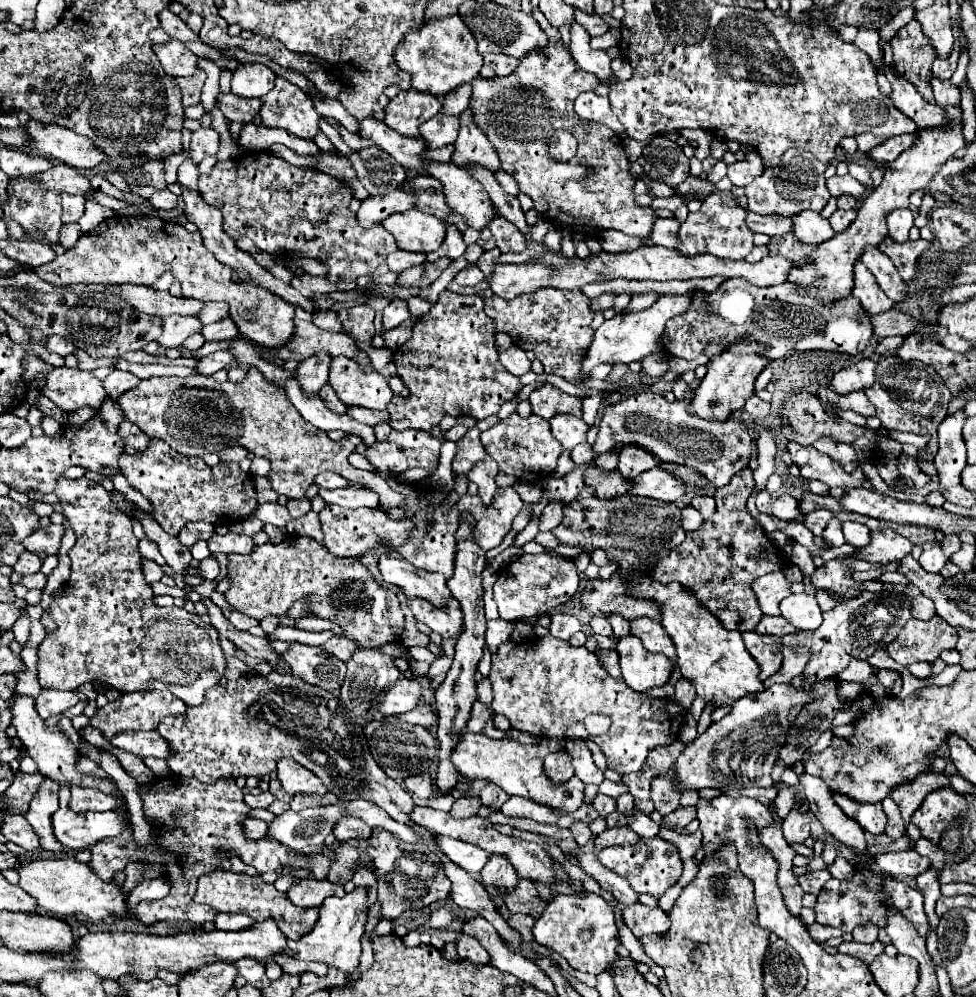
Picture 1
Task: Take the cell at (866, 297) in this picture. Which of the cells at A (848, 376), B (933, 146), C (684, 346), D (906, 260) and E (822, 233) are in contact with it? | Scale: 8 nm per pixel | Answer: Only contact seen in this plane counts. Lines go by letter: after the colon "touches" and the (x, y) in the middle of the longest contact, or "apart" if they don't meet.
A: apart
B: touches (854, 277)
C: touches (860, 303)
D: apart
E: apart

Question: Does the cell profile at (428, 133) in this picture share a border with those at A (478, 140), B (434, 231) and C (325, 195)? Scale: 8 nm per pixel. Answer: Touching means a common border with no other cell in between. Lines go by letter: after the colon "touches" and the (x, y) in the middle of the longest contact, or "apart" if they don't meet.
A: touches (458, 129)
B: apart
C: apart

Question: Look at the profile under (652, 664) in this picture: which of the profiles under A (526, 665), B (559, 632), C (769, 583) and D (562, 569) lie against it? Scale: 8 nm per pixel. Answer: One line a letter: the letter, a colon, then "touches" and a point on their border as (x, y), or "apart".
A: touches (629, 686)
B: apart
C: apart
D: apart

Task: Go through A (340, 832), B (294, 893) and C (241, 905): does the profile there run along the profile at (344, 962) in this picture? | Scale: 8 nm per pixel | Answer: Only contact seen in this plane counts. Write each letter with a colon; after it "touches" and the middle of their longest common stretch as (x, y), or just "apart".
A: apart
B: touches (331, 896)
C: touches (309, 931)

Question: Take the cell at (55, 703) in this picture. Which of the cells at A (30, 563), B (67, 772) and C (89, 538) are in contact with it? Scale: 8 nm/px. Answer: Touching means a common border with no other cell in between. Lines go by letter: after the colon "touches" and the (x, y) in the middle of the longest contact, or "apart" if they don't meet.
A: apart
B: touches (37, 711)
C: touches (59, 690)

